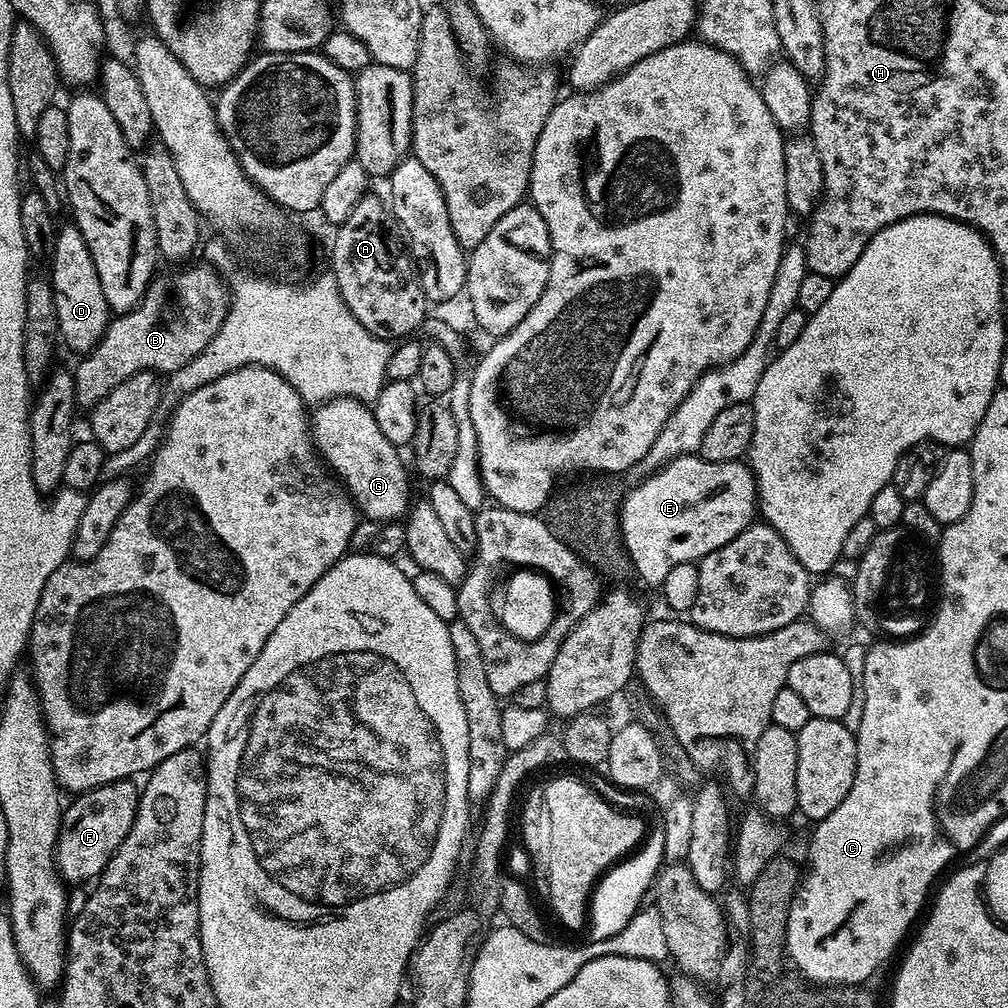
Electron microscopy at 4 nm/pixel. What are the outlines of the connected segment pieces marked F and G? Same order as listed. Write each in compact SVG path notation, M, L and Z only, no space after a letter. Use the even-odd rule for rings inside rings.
M131 779L115 780L109 784L103 784L97 788L91 788L89 792L79 793L72 805L63 809L60 818L60 833L56 839L56 866L65 881L72 886L83 885L86 881L95 881L100 873L110 862L110 858L122 846L126 834L130 834L130 826L134 826L136 807L140 801L140 793L137 785Z
M350 397L326 401L311 413L310 431L321 460L342 481L361 517L369 516L377 522L396 522L407 517L414 503L414 495L412 496L412 484L408 481L408 472L404 469L404 460L400 457L403 456L401 449L392 445L390 438L386 438L386 434L378 430L378 422L374 422L374 414L369 405Z

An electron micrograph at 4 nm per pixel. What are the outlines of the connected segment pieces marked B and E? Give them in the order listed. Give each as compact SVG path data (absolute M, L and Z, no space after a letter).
M192 262L172 271L176 272L161 271L153 279L139 306L109 319L104 337L81 359L84 361L74 368L76 402L81 409L91 409L99 400L106 398L110 390L122 386L126 378L134 378L134 374L139 372L149 370L157 374L176 372L180 367L186 366L192 358L197 358L198 354L206 349L207 343L218 334L229 308L229 288L223 276L205 262Z
M698 454L691 456L679 456L673 460L669 460L662 468L657 468L650 476L643 477L639 481L640 484L632 493L623 497L620 505L620 529L622 530L622 538L624 545L628 551L628 557L632 559L632 567L637 577L641 576L646 583L652 586L658 586L666 578L666 574L670 574L670 570L674 570L674 566L679 564L696 564L704 559L704 556L710 555L712 551L718 550L719 547L726 546L732 539L737 538L738 534L742 534L744 530L750 527L758 516L758 501L756 499L756 479L752 473L752 469L748 467L743 459L731 460L730 462L710 462L702 459Z

